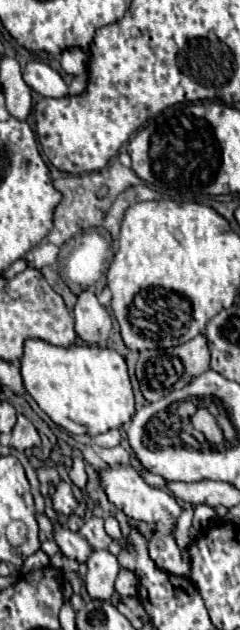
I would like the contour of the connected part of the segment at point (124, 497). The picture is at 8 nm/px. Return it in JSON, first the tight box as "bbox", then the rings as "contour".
{"bbox":[98,467,190,577],"contour":[[[108,467],[104,473],[98,475],[100,479],[100,485],[104,487],[108,499],[118,507],[122,509],[128,517],[132,519],[140,519],[140,521],[146,521],[146,523],[152,523],[154,525],[154,535],[148,543],[148,551],[150,551],[150,557],[154,559],[154,563],[168,571],[168,573],[174,573],[174,575],[190,577],[190,566],[183,559],[181,549],[174,539],[174,531],[176,531],[176,521],[178,517],[182,515],[182,507],[176,503],[176,499],[172,495],[168,495],[166,491],[158,489],[158,487],[152,487],[148,485],[136,469],[128,467]]]}

